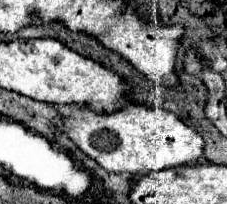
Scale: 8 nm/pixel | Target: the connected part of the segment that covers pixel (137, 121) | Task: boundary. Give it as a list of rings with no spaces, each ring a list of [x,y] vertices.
[[[130,102],[124,110],[114,114],[96,114],[82,106],[70,106],[70,114],[64,116],[64,126],[72,142],[96,160],[108,172],[128,172],[134,178],[142,178],[166,168],[198,164],[204,154],[202,136],[186,126],[176,114],[158,106]]]

